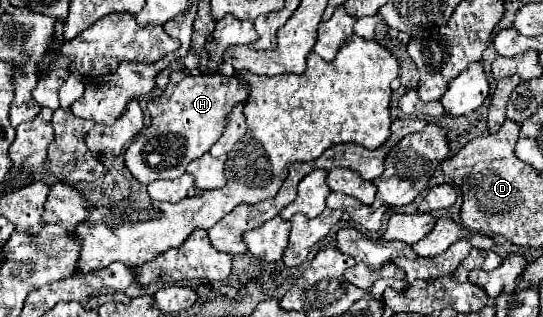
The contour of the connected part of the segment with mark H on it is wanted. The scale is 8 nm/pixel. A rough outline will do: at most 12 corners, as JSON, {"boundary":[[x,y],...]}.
{"boundary":[[172,72],[128,146],[142,184],[180,178],[248,88]]}

